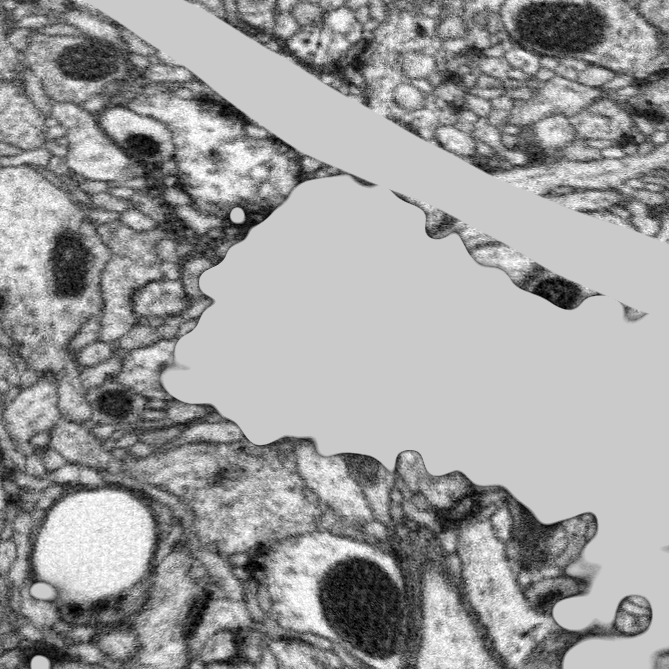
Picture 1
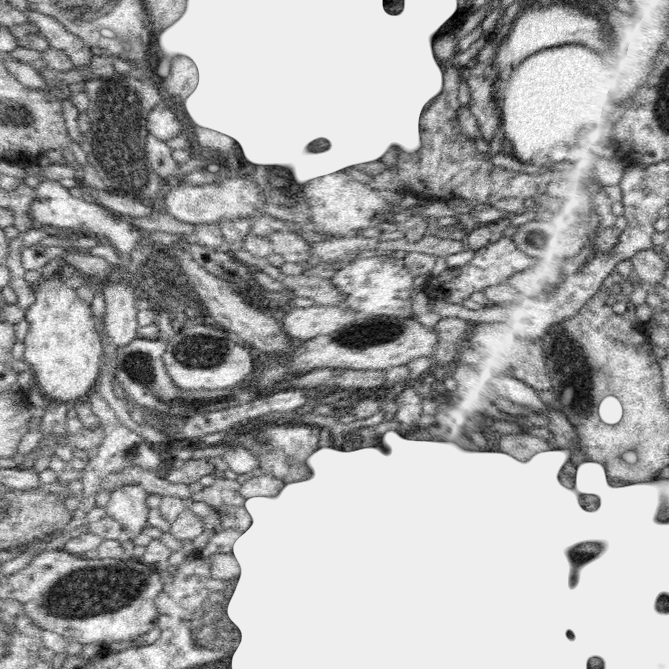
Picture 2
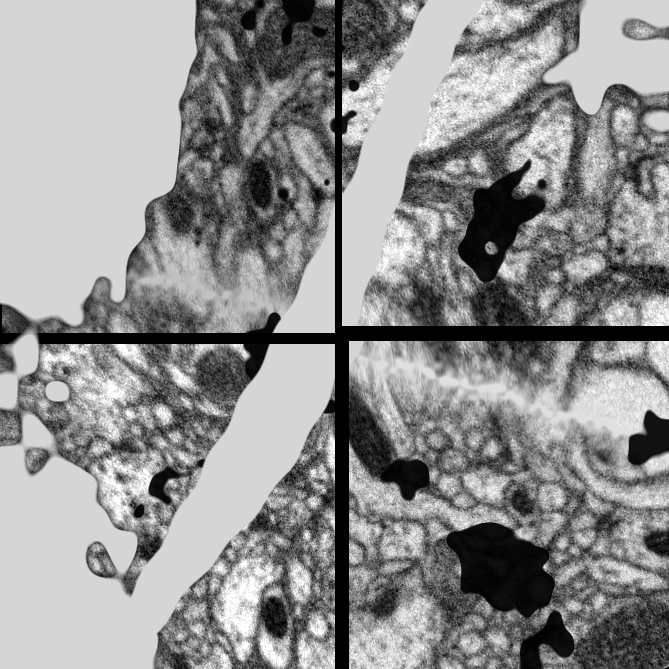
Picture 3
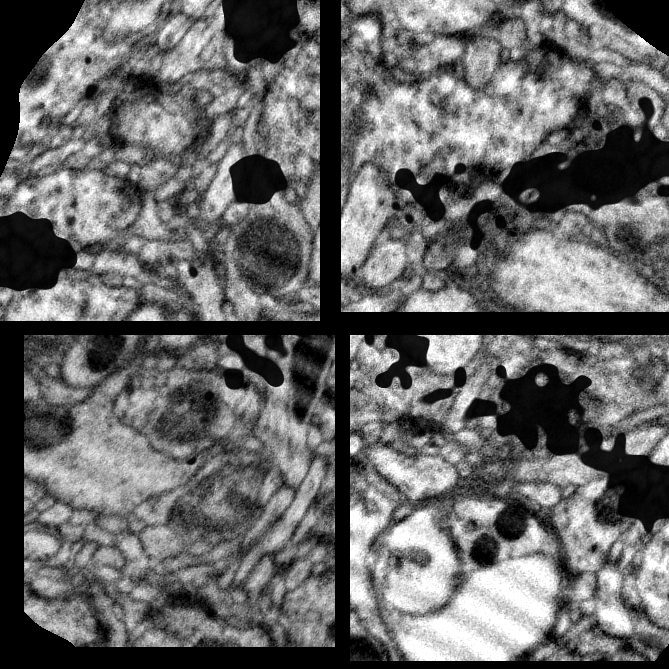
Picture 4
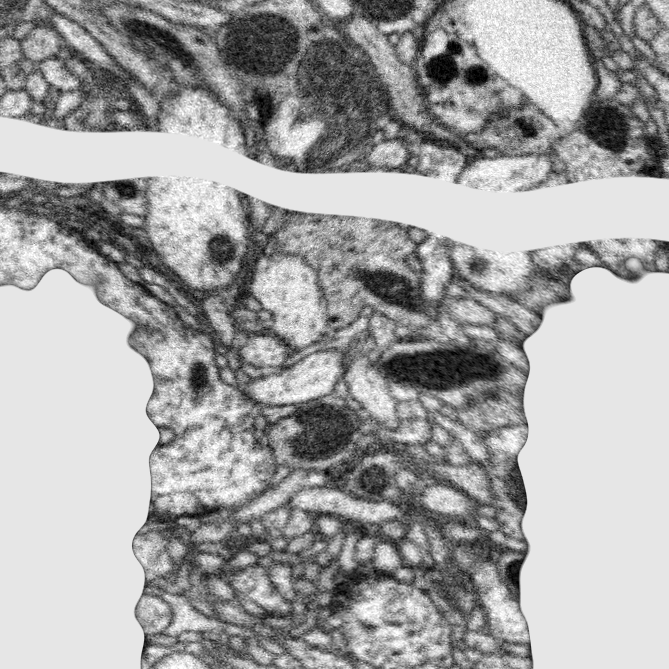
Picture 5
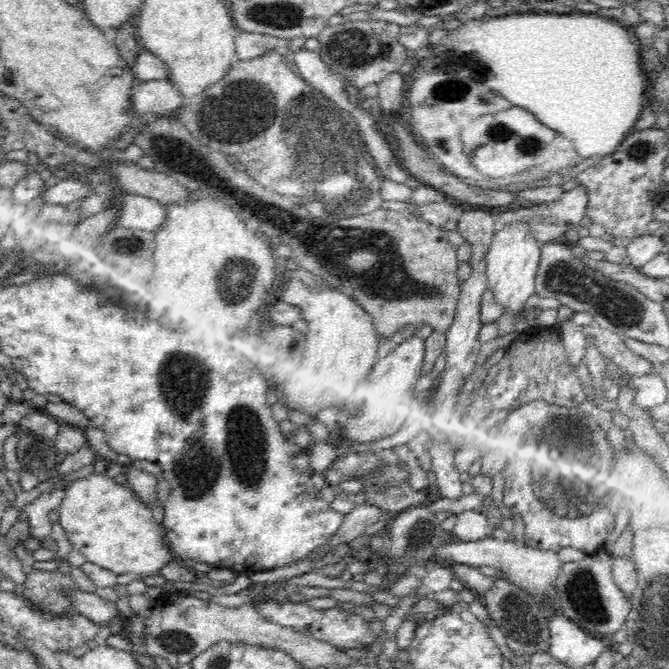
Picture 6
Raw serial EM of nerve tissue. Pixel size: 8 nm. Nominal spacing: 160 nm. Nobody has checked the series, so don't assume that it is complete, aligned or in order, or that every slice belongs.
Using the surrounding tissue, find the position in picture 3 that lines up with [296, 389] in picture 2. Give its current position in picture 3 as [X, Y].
[212, 324]

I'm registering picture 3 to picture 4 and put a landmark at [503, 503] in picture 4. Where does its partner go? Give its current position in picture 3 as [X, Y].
[581, 304]

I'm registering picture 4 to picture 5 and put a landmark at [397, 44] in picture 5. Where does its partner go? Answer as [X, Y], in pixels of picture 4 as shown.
[562, 488]

